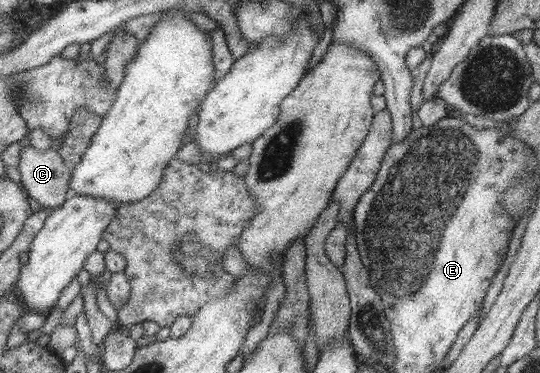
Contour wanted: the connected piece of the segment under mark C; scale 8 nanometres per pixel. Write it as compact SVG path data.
M24 146L20 150L17 170L20 174L20 182L24 186L29 199L36 200L41 208L58 208L70 194L68 179L71 175L69 169L60 158L60 154L51 147L40 152L32 146Z

